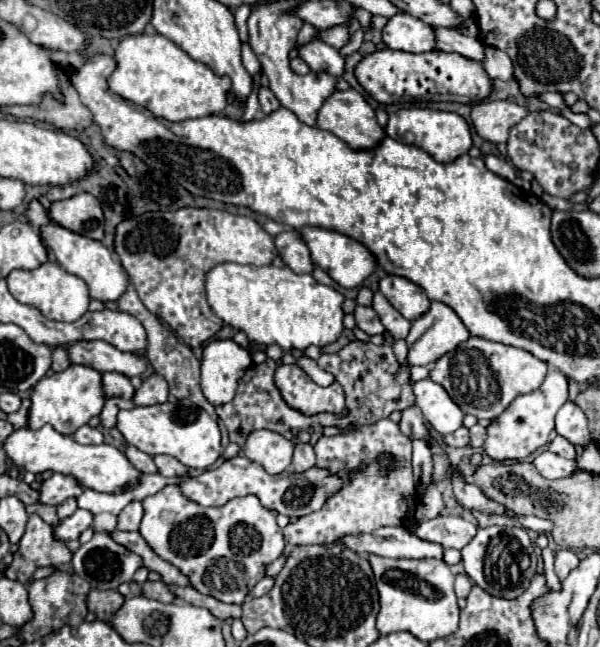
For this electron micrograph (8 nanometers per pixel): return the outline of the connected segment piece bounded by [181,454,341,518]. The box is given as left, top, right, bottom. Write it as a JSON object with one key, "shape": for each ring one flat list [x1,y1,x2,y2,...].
{"shape":[[241,454,225,460,215,470,205,470,199,476,193,476,193,478,181,482,181,490,185,492,185,496,201,506,225,506,233,498,253,494,261,500,261,504,267,510,275,510,277,514,285,514,289,518,293,518,293,516,299,518,299,516,315,512,337,488,341,488,341,480,337,480,337,476,329,476,329,472,325,472,325,470,311,468,309,472,303,472,303,474,285,470,277,476,271,476,265,472,265,468,261,464,249,460]]}

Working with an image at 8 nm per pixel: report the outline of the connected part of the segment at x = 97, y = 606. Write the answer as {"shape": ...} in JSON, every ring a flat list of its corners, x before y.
{"shape":[[91,590,87,596,87,608,103,622,109,622,123,602,125,598,117,590]]}

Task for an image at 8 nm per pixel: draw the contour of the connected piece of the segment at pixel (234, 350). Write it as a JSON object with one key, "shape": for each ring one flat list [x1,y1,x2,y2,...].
{"shape":[[215,340,203,350,201,362,201,390,213,406,233,400,237,382,251,366,247,350,233,340]]}

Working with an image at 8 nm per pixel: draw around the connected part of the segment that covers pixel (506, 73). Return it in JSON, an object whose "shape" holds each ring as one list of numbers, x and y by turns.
{"shape":[[487,46,483,68,485,68,485,72,489,74,489,78,515,80,515,76,513,76,513,62,511,62,511,58,509,58,505,52,501,52,499,48]]}

